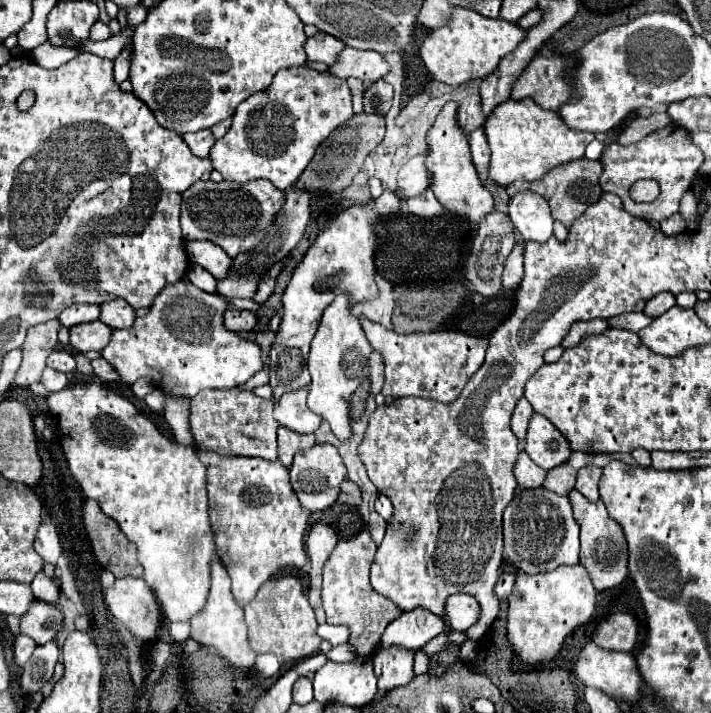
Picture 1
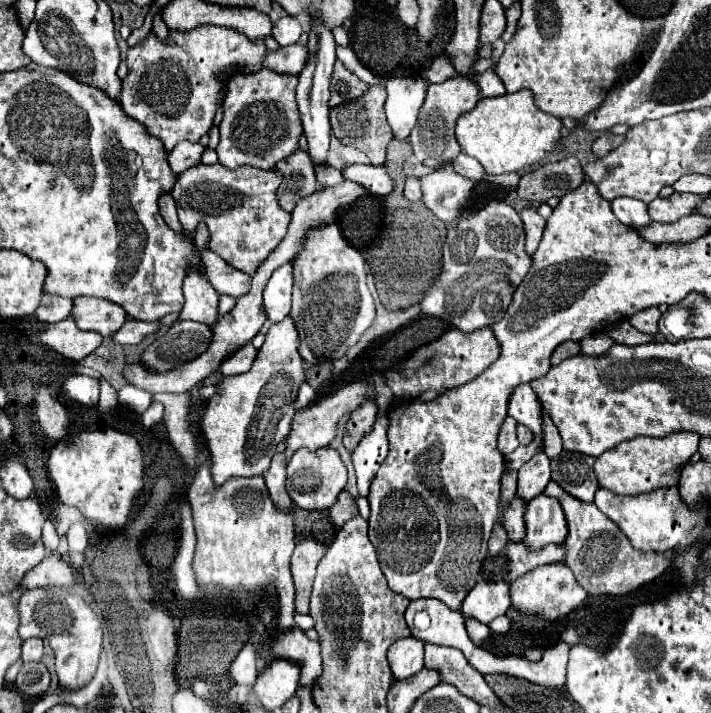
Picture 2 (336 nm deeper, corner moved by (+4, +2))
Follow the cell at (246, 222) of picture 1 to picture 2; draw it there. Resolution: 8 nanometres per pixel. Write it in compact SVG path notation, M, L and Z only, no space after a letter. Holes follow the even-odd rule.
M197 164L179 174L171 196L177 204L183 228L193 234L195 228L205 222L211 236L209 248L231 266L251 276L281 242L291 220L291 214L283 212L275 200L279 184L281 174L277 170L259 170L251 166L229 170L221 164Z

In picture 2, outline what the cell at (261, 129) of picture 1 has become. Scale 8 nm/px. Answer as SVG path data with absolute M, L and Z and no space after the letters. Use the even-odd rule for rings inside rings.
M263 68L255 74L233 76L227 82L223 120L219 124L221 142L217 146L219 162L223 166L231 170L241 166L273 170L279 160L285 160L291 156L291 152L299 150L303 124L299 120L299 108L295 100L297 80L297 76Z

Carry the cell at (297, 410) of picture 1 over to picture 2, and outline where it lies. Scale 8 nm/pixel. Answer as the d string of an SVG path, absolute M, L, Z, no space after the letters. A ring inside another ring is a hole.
M303 384L303 386L299 388L299 396L297 396L297 400L295 400L295 408L297 408L297 410L307 408L315 398L317 398L317 392L315 392L309 384Z

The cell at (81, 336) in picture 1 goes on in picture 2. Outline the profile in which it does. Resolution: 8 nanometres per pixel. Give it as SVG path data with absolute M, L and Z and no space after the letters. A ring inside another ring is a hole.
M65 318L53 326L47 326L47 330L39 338L49 348L57 350L59 354L75 362L89 356L103 342L103 338L97 332L79 330L75 320L71 318Z

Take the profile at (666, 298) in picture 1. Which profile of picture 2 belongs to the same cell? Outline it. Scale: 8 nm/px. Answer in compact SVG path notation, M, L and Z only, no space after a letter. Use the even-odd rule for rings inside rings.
M645 308L643 312L631 316L631 318L629 318L629 324L635 326L637 330L645 332L645 334L657 334L657 332L659 332L659 330L657 330L659 318L661 318L659 308L649 308L649 310Z

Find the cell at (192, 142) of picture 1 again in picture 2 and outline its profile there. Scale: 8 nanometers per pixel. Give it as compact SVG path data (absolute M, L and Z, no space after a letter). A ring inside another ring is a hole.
M191 142L177 144L177 146L169 152L169 166L173 168L173 172L181 174L181 172L185 172L187 168L199 164L203 152L205 152L205 146L201 146L199 142L195 142L195 144L191 144Z

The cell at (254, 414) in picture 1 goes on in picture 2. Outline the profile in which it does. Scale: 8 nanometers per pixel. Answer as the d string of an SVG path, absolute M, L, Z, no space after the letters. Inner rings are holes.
M277 452L275 460L271 460L271 468L263 474L267 482L267 490L279 508L291 506L291 498L285 490L285 468L287 468L287 458L283 452Z

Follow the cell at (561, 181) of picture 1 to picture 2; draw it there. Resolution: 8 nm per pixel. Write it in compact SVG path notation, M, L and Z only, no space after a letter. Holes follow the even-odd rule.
M565 158L559 162L549 162L537 170L523 174L517 186L517 194L533 204L543 204L551 196L565 196L567 192L583 184L583 168L577 158Z

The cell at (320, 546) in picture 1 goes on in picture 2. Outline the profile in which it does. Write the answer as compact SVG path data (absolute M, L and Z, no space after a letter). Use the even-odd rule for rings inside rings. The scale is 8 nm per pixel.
M301 540L293 552L291 572L293 572L293 580L295 580L295 590L297 590L295 610L299 614L309 612L311 584L315 578L315 568L317 568L319 560L323 558L323 552L327 552L327 548L315 540Z

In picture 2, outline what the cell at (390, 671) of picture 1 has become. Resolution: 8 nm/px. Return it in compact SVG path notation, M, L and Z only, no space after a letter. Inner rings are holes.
M413 636L397 640L395 644L391 644L387 660L395 680L409 678L423 668L423 642L415 640Z

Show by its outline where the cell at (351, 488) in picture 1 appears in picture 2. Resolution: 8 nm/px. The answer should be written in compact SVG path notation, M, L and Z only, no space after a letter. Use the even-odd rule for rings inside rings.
M343 490L339 494L337 502L329 508L329 512L331 512L331 520L335 522L335 526L343 526L349 518L353 518L353 516L359 514L357 504L355 504L355 498L347 490Z

